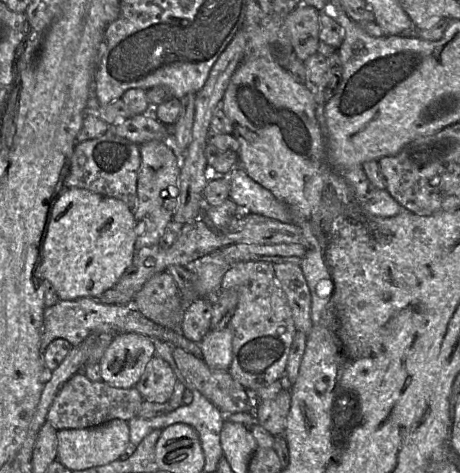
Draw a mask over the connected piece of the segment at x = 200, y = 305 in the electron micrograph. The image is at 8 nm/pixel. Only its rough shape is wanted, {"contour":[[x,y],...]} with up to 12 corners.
{"contour":[[212,298],[186,307],[181,333],[199,343],[210,331]]}

